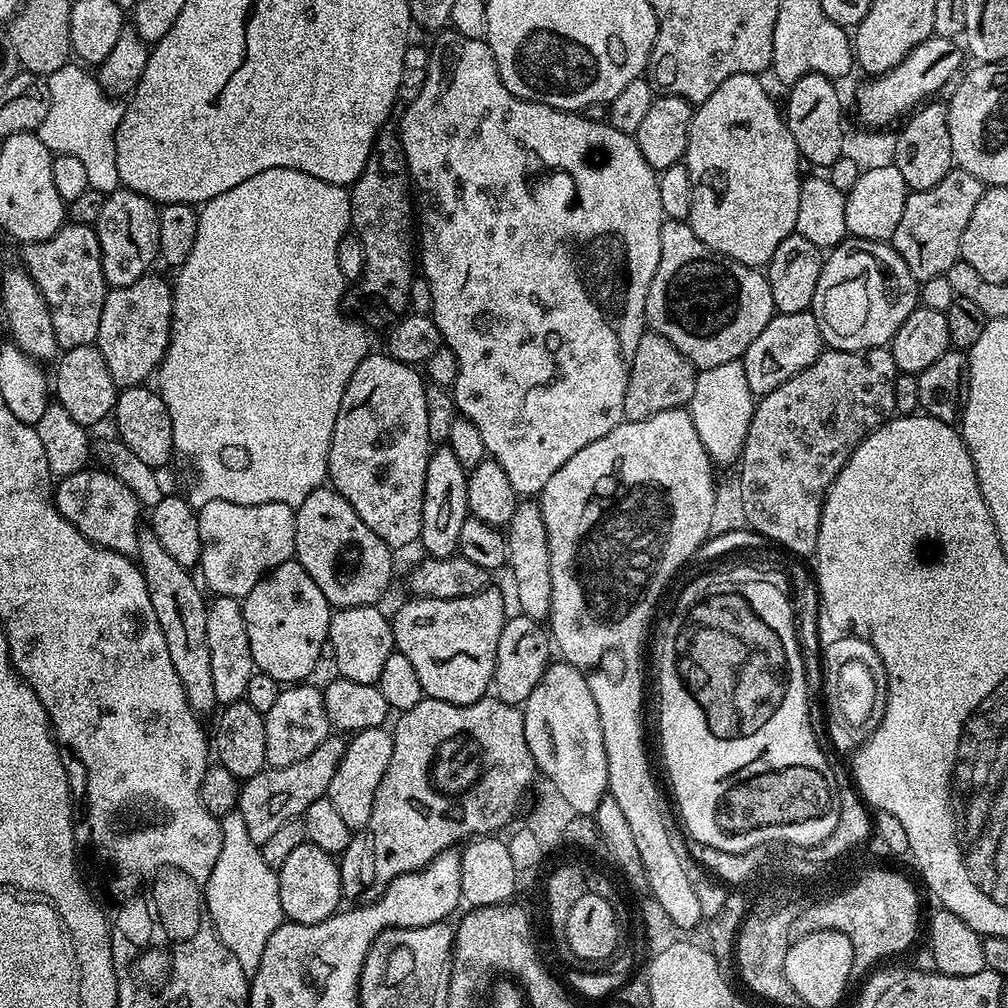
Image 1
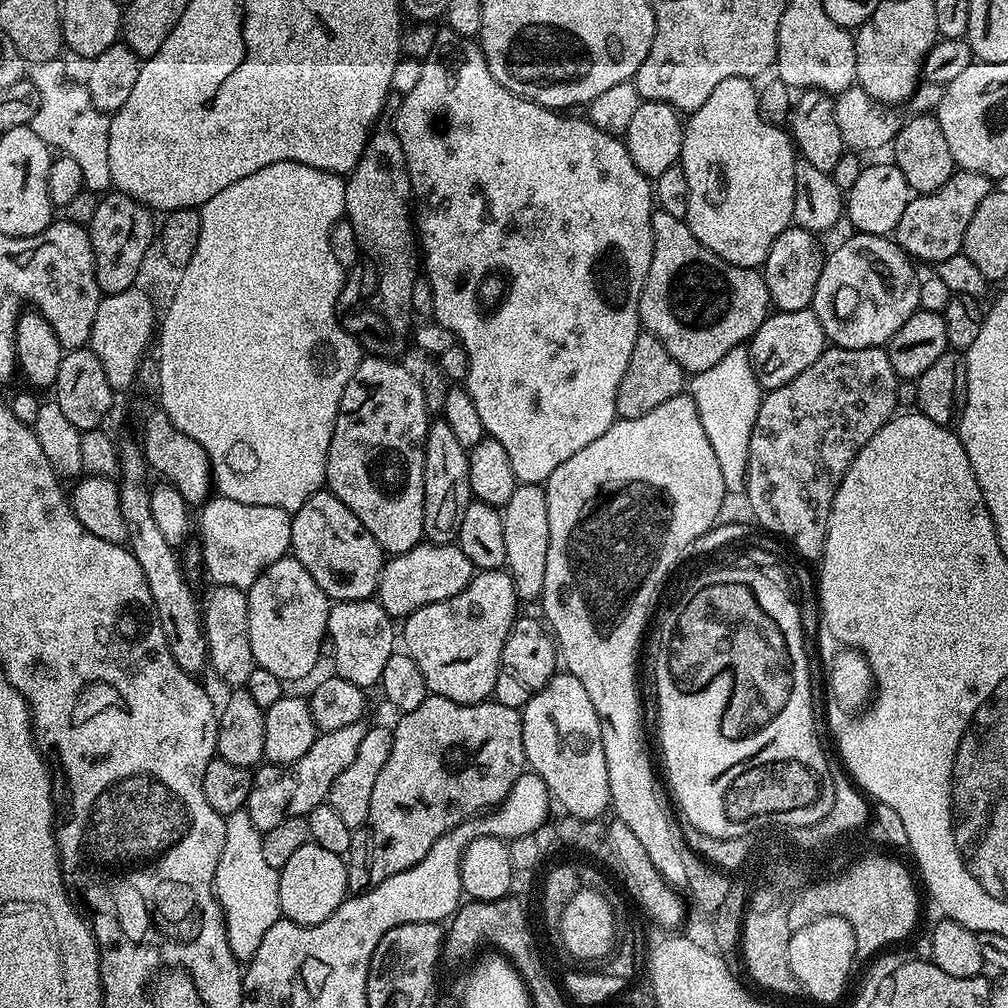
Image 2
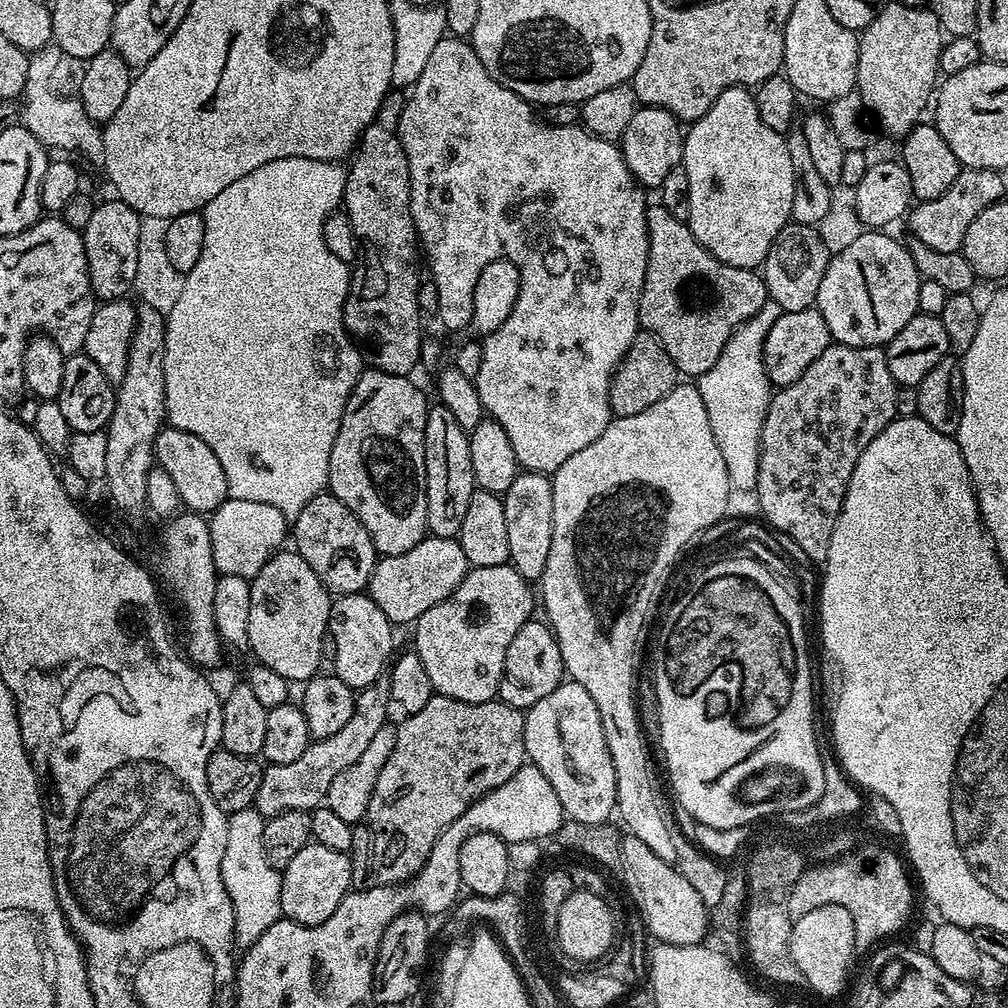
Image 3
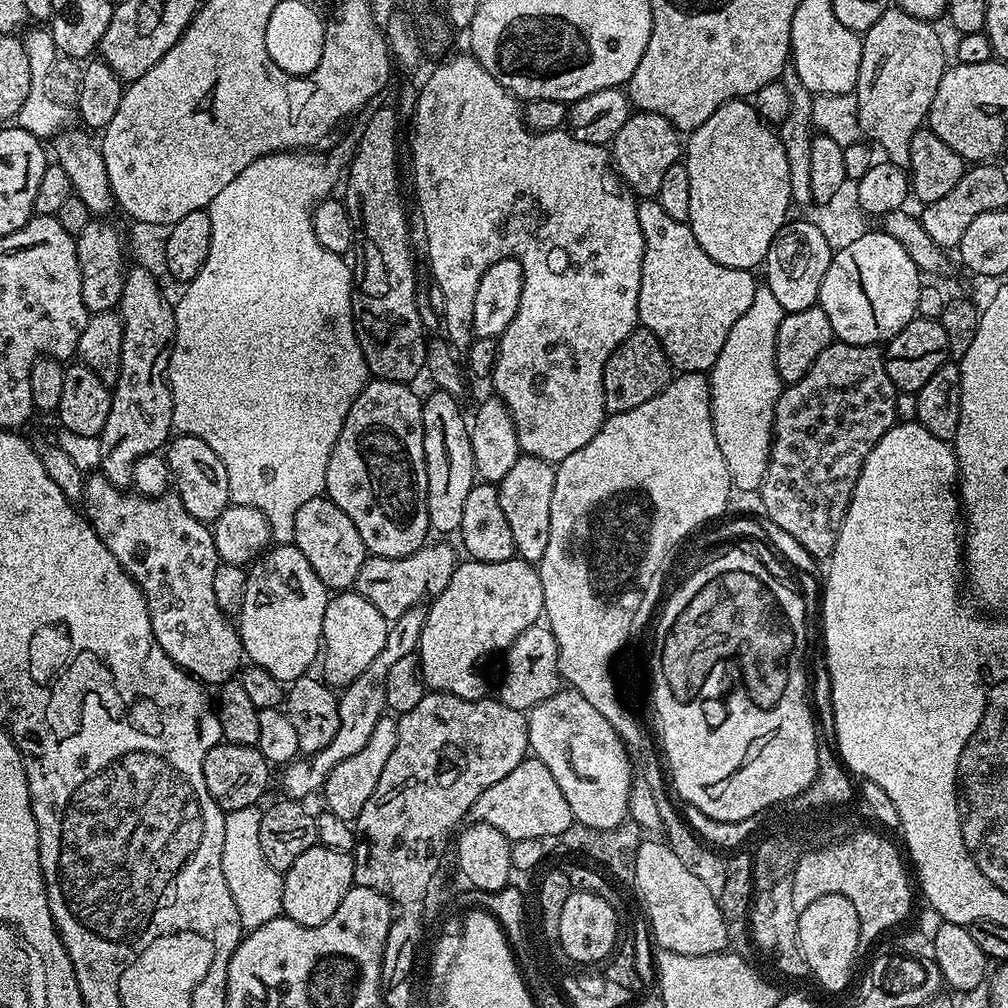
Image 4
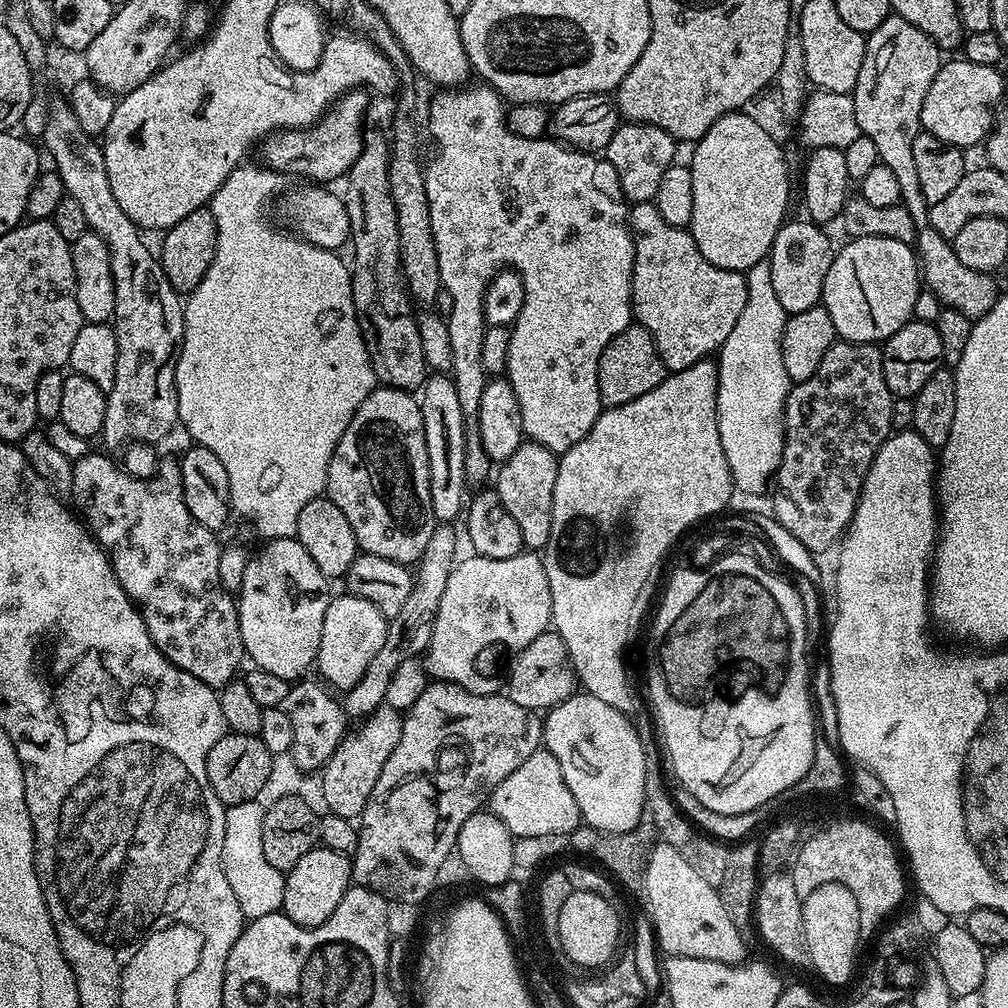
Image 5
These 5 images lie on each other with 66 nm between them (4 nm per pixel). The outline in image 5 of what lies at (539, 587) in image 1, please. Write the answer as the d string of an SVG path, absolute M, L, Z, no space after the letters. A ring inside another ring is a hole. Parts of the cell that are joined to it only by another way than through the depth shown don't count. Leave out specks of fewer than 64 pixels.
M533 442L520 444L510 458L500 465L494 490L502 498L502 506L510 510L518 530L522 532L524 547L528 550L542 550L550 542L550 522L554 506L554 482L558 478L560 461L557 453L544 445Z

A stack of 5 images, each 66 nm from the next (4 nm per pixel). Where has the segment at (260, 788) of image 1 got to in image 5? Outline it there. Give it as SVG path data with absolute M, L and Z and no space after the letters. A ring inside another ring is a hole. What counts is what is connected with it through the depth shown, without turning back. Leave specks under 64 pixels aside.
M448 522L437 523L434 534L430 534L430 542L426 542L426 550L422 550L418 563L414 568L414 579L410 598L402 605L402 610L394 614L388 621L386 642L382 642L382 650L374 654L370 666L366 666L366 674L358 678L358 682L343 693L344 711L356 722L363 721L365 716L374 714L384 704L386 689L390 687L390 678L406 658L423 657L428 650L430 634L434 630L434 618L438 614L438 602L442 602L442 594L446 591L446 578L450 578L456 556L456 532Z

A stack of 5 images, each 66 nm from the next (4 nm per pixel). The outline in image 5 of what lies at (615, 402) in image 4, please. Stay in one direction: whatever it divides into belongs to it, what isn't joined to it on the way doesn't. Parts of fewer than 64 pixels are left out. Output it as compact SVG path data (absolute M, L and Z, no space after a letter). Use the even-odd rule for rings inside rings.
M632 322L609 342L598 358L598 394L603 407L617 408L626 402L634 402L634 398L642 398L642 394L650 394L654 386L662 383L665 375L666 369L650 330Z

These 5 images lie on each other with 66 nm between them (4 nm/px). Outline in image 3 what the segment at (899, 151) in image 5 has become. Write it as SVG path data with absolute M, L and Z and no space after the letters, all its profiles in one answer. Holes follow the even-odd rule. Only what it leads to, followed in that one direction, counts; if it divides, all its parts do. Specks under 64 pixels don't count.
M892 2L892 4L885 3L881 7L880 11L876 13L874 22L870 22L870 26L866 26L863 32L858 36L860 45L858 46L858 74L856 75L856 92L860 95L860 103L866 109L870 115L876 119L876 124L885 132L888 136L897 136L897 138L903 138L907 136L911 128L915 124L921 123L922 117L920 116L924 112L924 107L929 107L930 101L933 99L934 93L938 88L938 77L941 75L940 70L940 52L944 48L946 43L946 37L943 32L940 31L940 23L936 17L935 11L931 7L921 6L915 8L914 6L902 6L899 2Z

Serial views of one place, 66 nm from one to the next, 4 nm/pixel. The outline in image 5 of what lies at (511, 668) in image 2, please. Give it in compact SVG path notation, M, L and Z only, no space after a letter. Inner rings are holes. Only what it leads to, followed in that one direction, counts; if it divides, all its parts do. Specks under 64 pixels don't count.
M554 630L538 634L530 646L515 653L512 669L508 672L506 695L510 702L529 710L547 710L558 706L577 691L576 671L572 669L572 660L568 657L566 642Z

